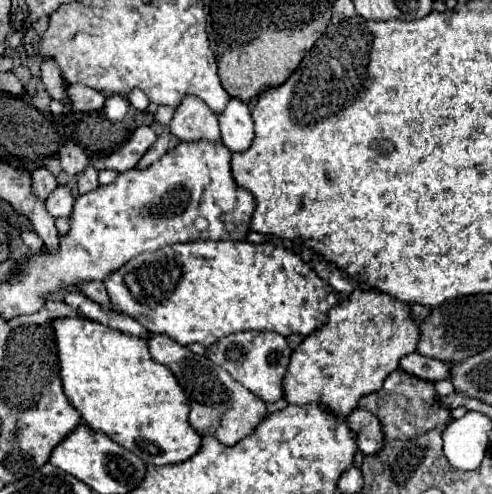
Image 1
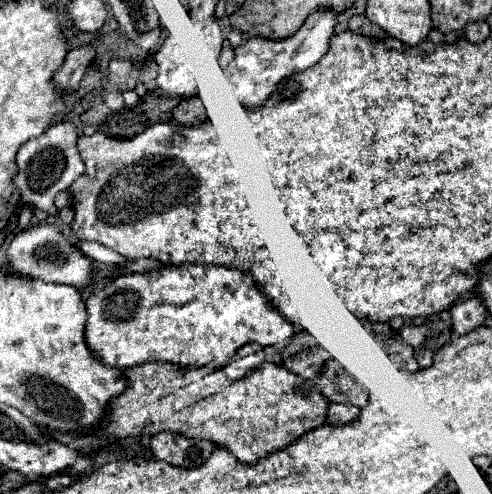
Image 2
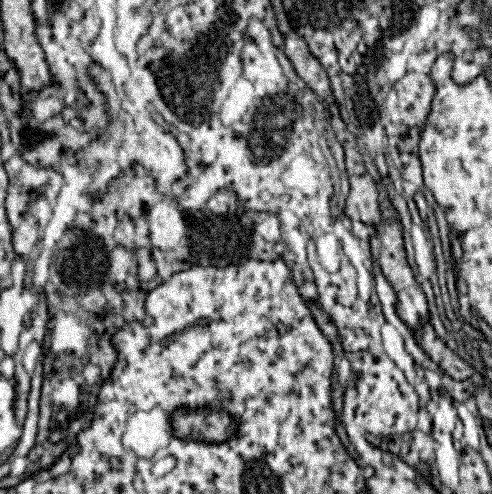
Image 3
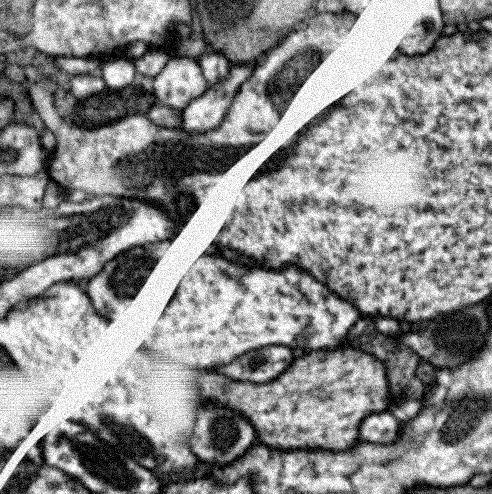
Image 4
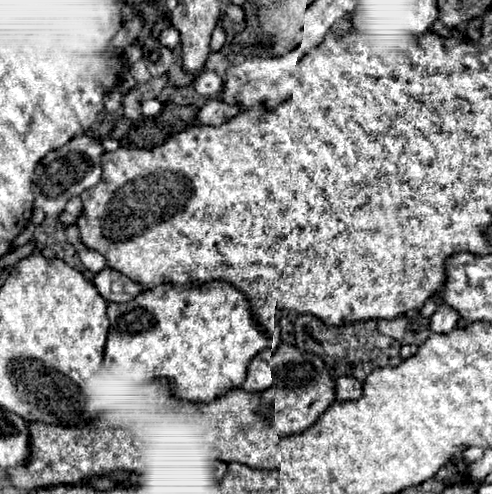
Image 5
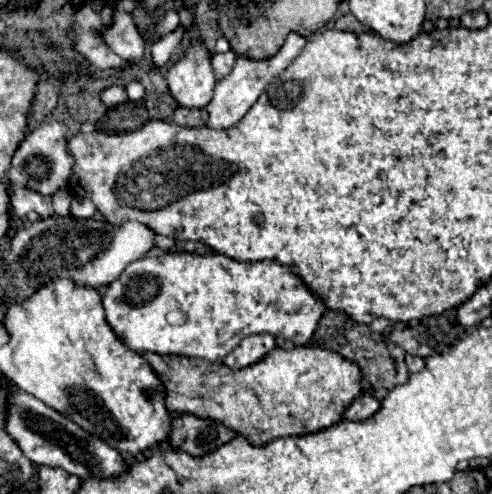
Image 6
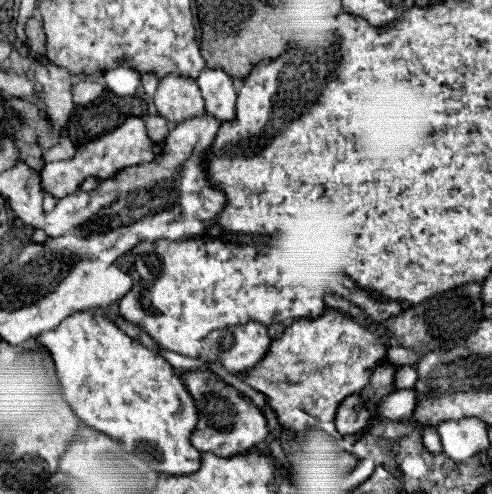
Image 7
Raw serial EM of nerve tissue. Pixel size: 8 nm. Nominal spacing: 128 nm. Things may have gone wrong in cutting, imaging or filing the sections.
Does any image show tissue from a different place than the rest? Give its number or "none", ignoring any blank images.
3

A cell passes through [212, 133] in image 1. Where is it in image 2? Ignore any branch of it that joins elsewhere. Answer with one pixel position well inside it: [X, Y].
[179, 60]

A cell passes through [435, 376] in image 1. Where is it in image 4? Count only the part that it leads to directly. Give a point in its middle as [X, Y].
[427, 373]

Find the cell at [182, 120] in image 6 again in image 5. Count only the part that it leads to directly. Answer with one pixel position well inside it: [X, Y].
[216, 112]

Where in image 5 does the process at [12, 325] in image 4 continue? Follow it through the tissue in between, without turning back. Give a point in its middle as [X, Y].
[41, 350]

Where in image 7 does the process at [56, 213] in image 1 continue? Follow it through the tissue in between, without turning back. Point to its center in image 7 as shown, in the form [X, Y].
[129, 146]

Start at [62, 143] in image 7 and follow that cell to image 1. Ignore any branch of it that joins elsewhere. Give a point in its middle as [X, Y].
[88, 182]

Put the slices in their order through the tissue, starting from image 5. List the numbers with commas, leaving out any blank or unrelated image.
5, 2, 6, 4, 7, 1

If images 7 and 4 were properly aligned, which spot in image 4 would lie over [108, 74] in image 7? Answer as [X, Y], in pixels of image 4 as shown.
[103, 69]

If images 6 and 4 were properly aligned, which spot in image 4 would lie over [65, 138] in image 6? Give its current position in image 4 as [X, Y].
[51, 127]

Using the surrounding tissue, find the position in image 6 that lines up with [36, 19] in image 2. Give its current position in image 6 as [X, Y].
[46, 13]

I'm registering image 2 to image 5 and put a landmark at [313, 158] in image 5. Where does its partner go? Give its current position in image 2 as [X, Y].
[320, 169]

